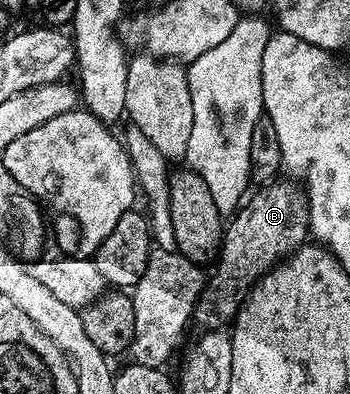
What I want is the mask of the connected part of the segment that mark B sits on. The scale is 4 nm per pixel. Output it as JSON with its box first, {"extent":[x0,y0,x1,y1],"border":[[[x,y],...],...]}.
{"extent":[193,180,310,330],"border":[[[275,180],[269,186],[255,189],[238,207],[233,217],[225,223],[222,249],[218,251],[218,257],[212,266],[214,275],[212,273],[209,275],[202,295],[198,298],[198,304],[194,307],[193,321],[199,322],[202,328],[217,330],[233,323],[254,285],[307,241],[310,234],[310,213],[306,195],[297,185],[291,184],[289,181],[286,181],[287,183],[282,181]]]}

